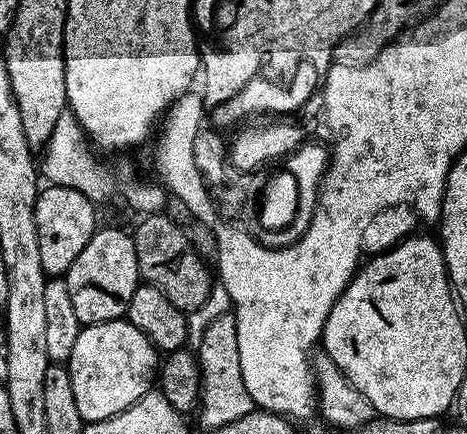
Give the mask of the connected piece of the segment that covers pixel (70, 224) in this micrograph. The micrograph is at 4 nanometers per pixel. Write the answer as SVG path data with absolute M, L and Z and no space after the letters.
M47 185L40 190L35 202L35 220L41 245L41 265L48 277L66 276L69 265L77 261L77 253L89 245L97 230L95 211L96 204L77 189Z

